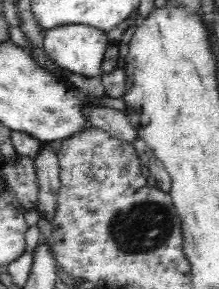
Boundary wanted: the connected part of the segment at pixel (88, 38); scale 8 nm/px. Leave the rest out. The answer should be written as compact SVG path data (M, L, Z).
M81 23L51 27L50 30L45 30L44 34L44 50L49 58L62 69L86 78L103 74L101 64L109 42L105 31L98 30L94 26L84 26Z

